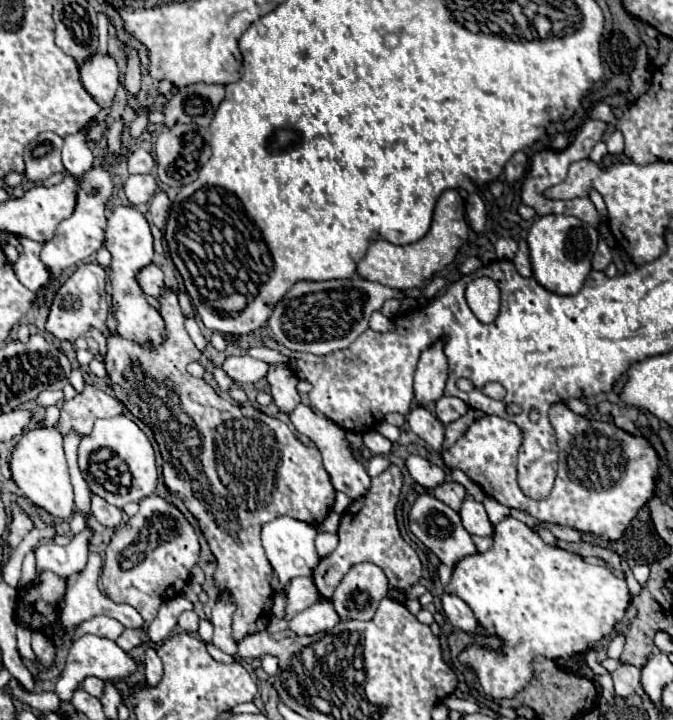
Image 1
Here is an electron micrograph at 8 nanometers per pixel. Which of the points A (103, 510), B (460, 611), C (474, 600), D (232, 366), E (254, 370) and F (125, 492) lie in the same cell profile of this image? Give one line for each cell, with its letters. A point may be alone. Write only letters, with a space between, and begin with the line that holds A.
A
B
C
D E
F

